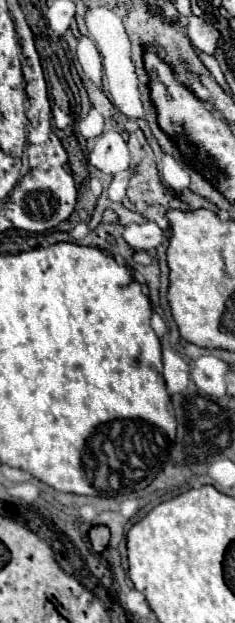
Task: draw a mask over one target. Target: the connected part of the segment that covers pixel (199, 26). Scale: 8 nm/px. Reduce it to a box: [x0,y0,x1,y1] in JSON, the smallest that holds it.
[187,16,219,54]

